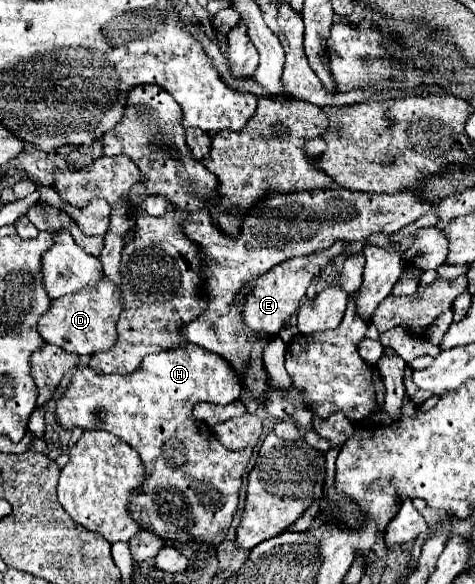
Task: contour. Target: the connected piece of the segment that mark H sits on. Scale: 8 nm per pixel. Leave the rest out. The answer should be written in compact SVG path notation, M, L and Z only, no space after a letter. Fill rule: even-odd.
M189 343L175 351L147 355L141 367L129 375L97 375L89 367L77 367L69 387L65 389L65 395L57 401L57 421L65 429L105 429L121 437L141 455L147 477L143 493L133 499L129 509L133 517L143 525L143 529L151 529L165 541L207 541L219 545L225 539L237 511L237 499L243 483L243 473L251 459L251 449L225 449L215 439L209 425L197 421L192 411L197 401L231 403L239 399L239 393L241 383L237 381L237 373L229 367L229 363L225 363L219 355L211 351ZM95 411L101 411L101 423L93 421Z

